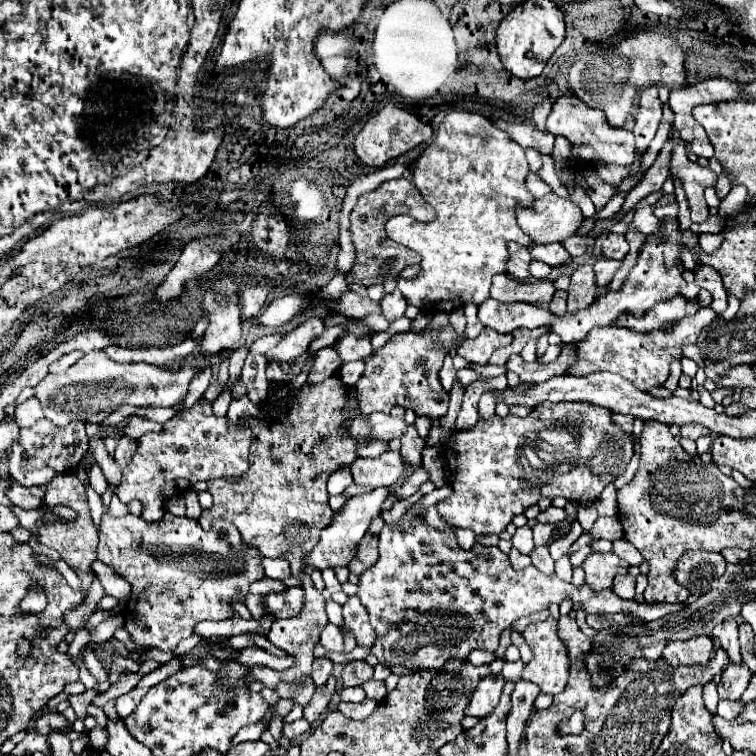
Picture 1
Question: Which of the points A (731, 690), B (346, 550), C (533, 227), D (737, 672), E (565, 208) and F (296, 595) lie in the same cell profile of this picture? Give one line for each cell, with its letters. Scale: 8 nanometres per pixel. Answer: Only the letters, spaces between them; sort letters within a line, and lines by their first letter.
A D
B
C E
F

